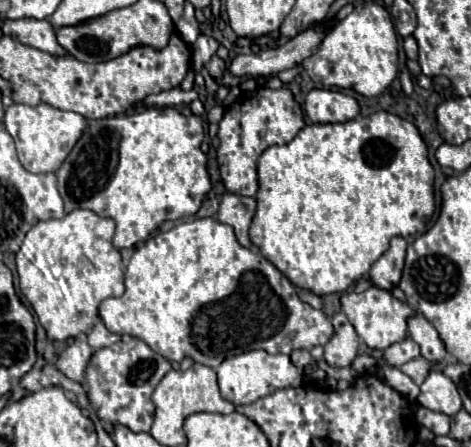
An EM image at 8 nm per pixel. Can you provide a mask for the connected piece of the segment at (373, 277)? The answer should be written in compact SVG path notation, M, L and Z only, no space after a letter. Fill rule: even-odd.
M392 238L388 252L384 252L370 268L370 282L382 290L394 290L402 278L406 258L406 240Z

